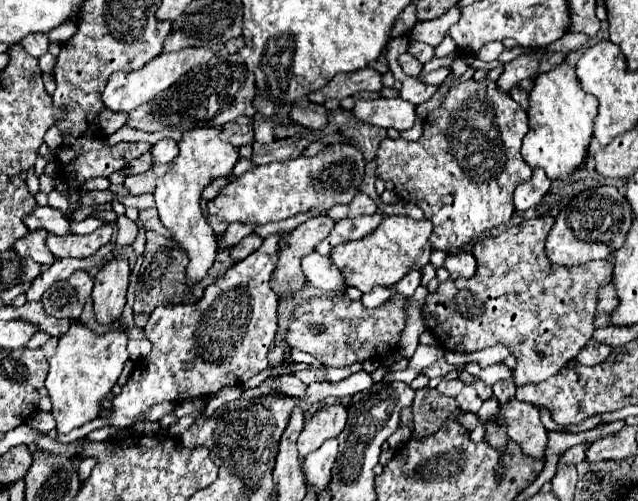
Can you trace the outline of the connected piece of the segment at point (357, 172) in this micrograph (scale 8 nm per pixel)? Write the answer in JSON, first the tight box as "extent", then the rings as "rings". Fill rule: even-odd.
{"extent":[208,145,364,223],"rings":[[[328,145],[314,157],[296,157],[284,163],[258,165],[244,175],[232,179],[224,193],[208,201],[208,213],[228,223],[270,223],[288,219],[296,213],[322,209],[328,211],[338,203],[350,203],[358,193],[364,177],[364,157],[350,145]]]}

